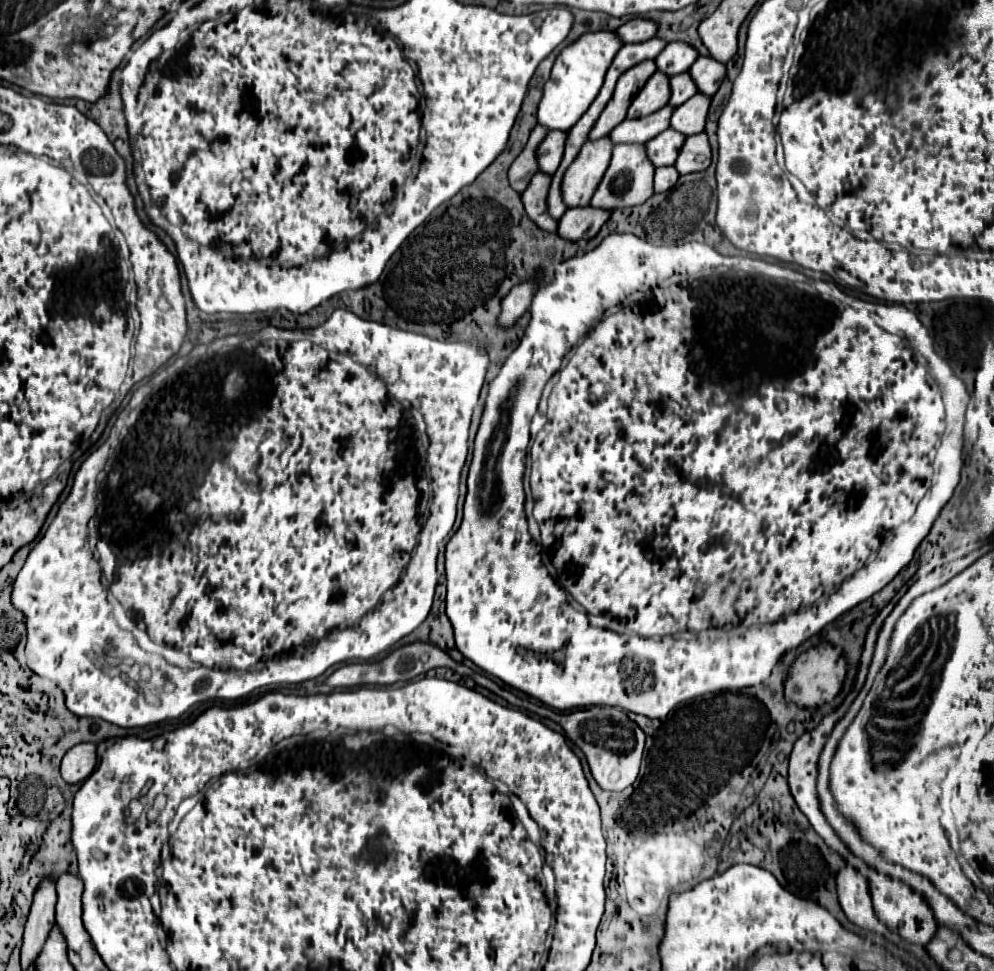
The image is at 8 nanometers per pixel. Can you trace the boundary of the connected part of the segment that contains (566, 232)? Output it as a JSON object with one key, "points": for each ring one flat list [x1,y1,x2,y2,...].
{"points":[[570,208,564,212,564,216,558,220,558,234,560,238,566,238,568,242,580,242,594,238,602,224,610,218,610,212,596,210,596,208]]}

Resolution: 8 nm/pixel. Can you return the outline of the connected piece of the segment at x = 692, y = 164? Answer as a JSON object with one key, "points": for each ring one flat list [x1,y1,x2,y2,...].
{"points":[[694,134,688,136,684,140,684,146,678,154,678,160,674,164,674,168,678,170,678,174,690,174,690,172,698,172,698,170,706,170,710,166,710,144,708,144,708,136,702,134]]}

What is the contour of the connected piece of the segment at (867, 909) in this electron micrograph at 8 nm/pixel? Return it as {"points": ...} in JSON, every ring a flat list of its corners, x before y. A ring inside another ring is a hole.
{"points":[[846,866,838,872,838,900,846,914,846,918,864,928,872,930,876,934,888,936,888,930,876,920,872,904,868,902,868,884,862,874,858,874,854,868]]}

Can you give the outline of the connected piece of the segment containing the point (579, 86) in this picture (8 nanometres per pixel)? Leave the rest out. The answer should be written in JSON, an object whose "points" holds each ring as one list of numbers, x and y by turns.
{"points":[[602,30,582,34,576,42,566,46,552,66,550,80,544,84,544,94,538,104,538,124,546,126,548,130,568,132,598,96,604,82,604,74,620,46,622,42,618,42,614,32]]}

